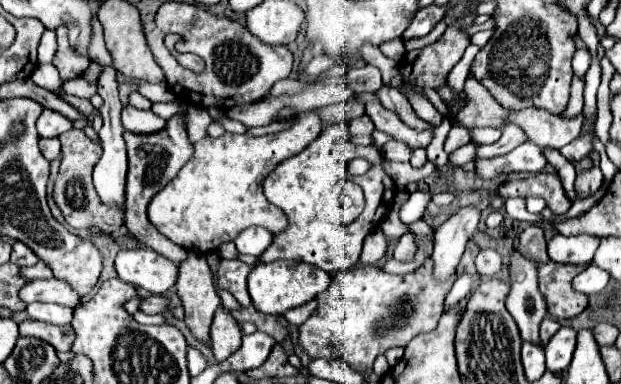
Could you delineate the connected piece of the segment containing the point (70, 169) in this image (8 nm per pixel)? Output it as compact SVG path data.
M74 128L60 134L60 142L62 142L62 162L60 162L60 172L54 184L54 200L64 220L72 228L98 226L108 234L116 232L124 224L124 220L120 218L120 214L100 214L100 198L92 184L92 168L100 160L102 148L94 144L82 130L74 130Z

